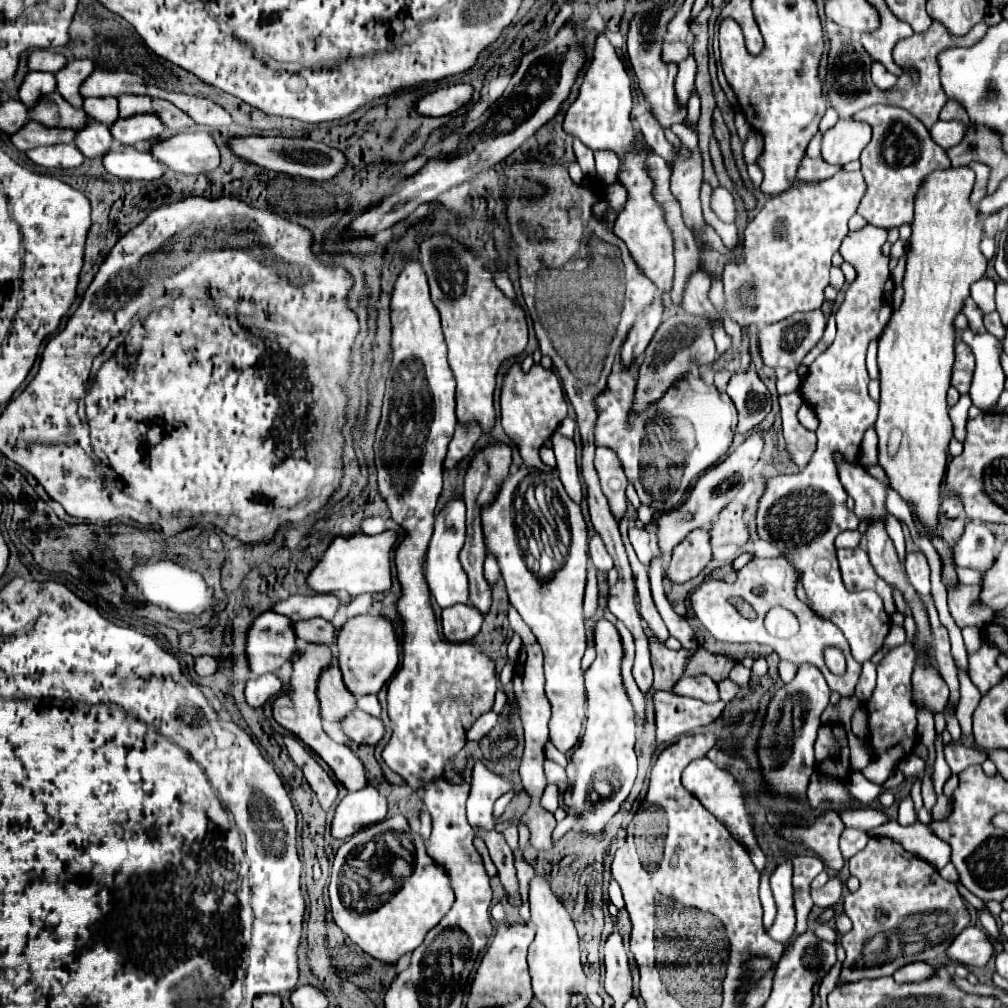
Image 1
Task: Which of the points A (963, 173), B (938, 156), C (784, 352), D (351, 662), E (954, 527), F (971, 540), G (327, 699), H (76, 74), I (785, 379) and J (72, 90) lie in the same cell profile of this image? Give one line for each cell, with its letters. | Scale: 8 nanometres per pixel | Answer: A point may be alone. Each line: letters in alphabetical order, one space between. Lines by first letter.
A
B
C
D
E
F
G
H J
I

